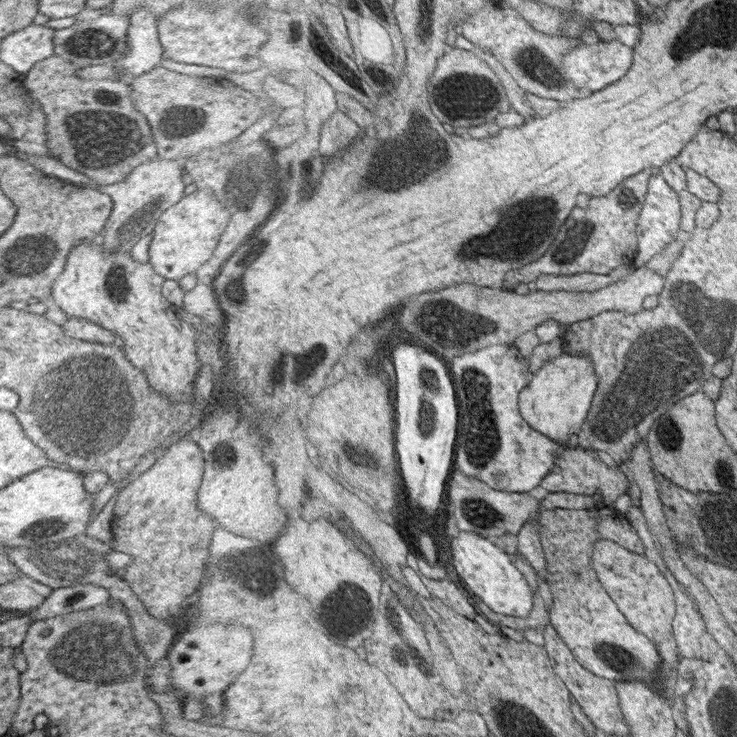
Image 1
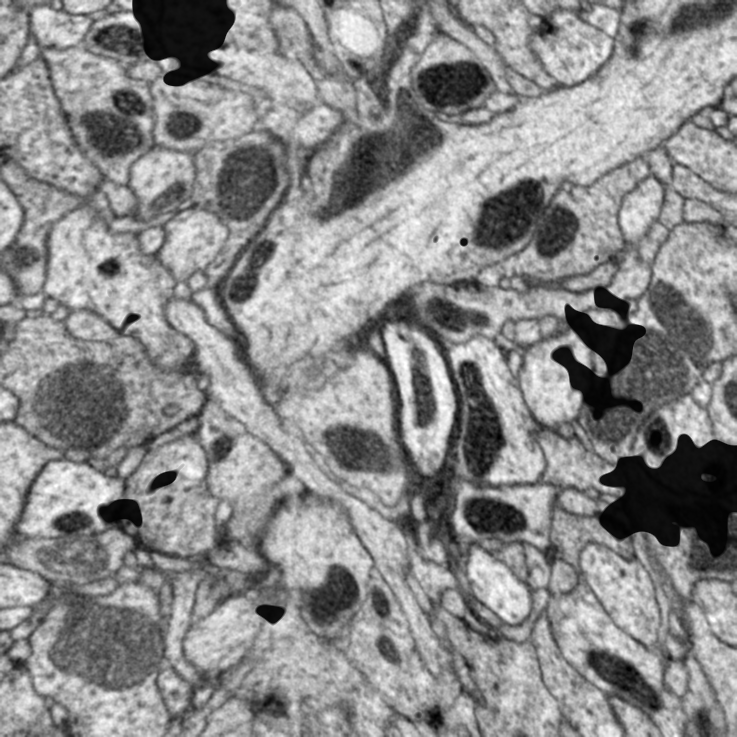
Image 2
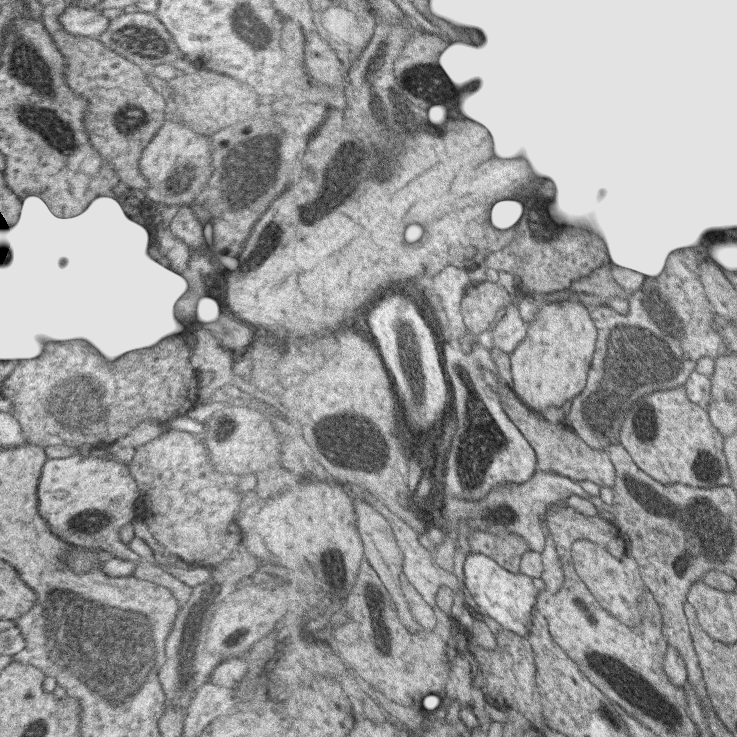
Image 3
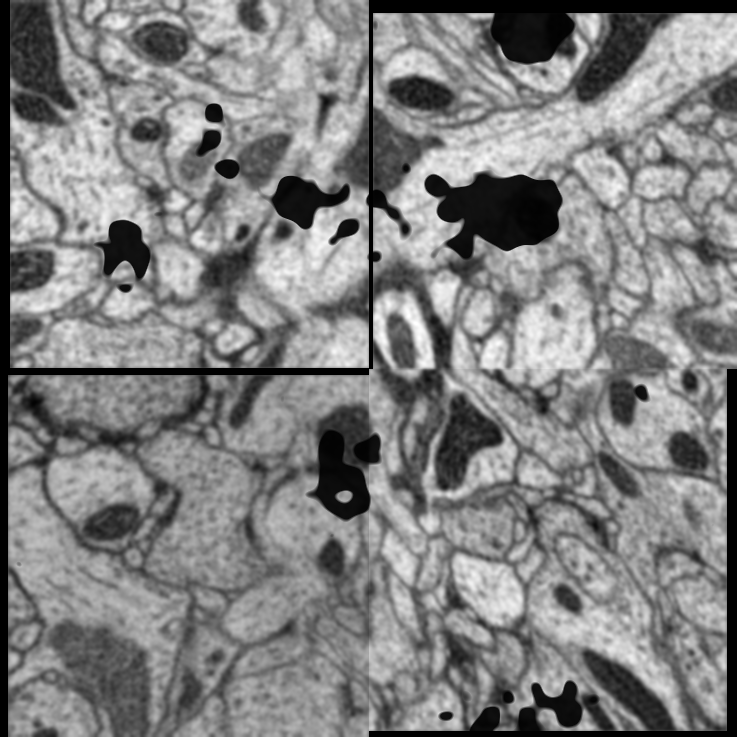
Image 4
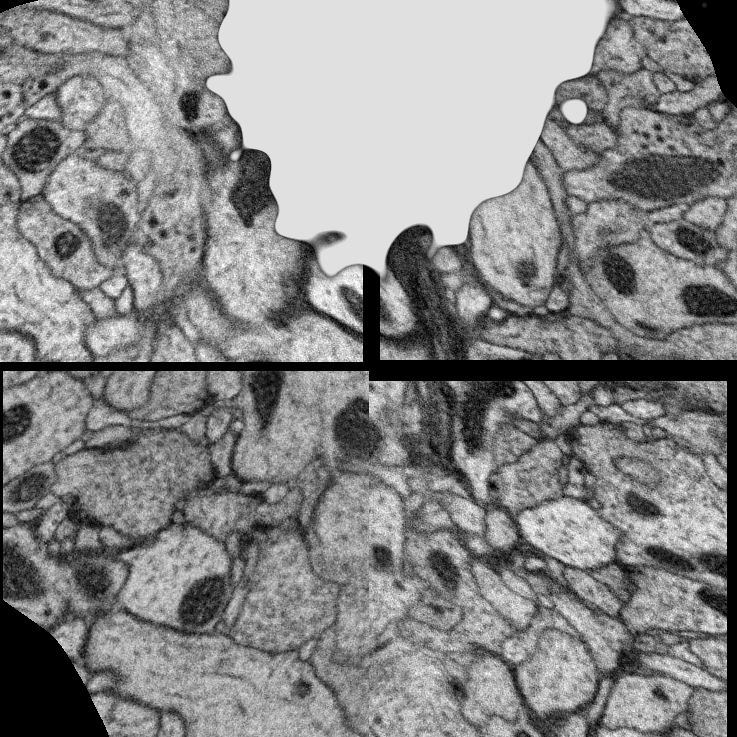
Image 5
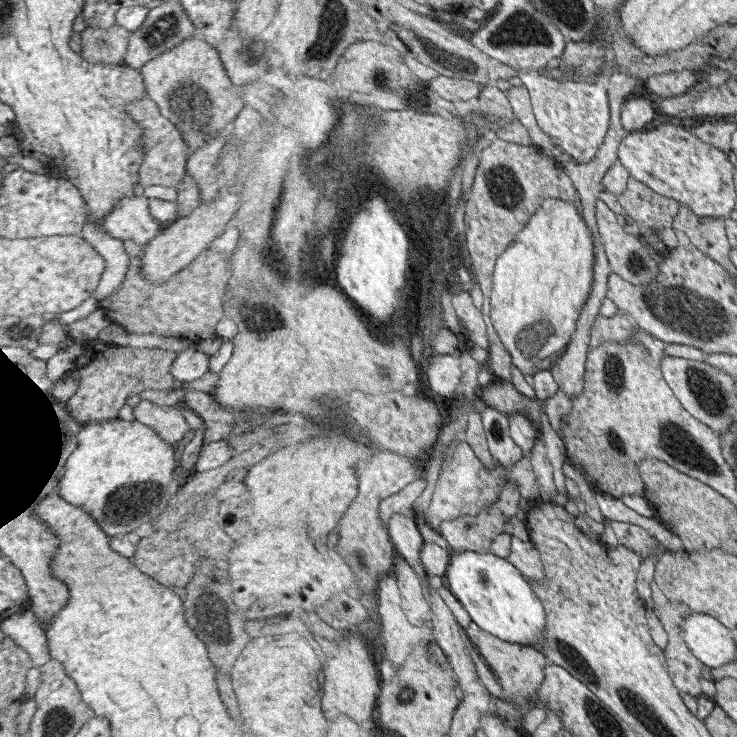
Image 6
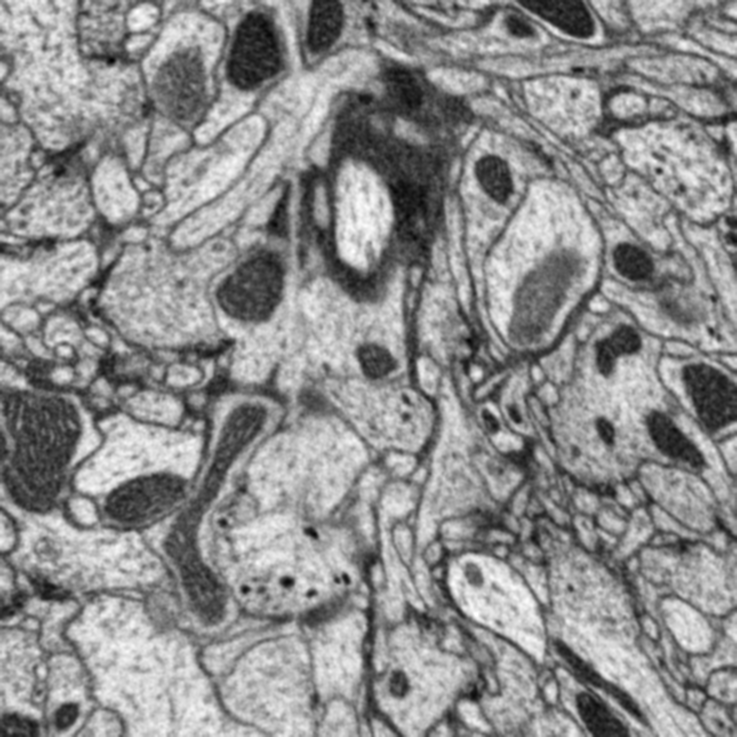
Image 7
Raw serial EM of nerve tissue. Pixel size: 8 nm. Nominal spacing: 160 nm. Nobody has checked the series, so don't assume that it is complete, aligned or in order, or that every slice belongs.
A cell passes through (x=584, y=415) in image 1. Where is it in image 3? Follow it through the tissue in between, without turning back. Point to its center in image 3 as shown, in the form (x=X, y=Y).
(x=553, y=366)

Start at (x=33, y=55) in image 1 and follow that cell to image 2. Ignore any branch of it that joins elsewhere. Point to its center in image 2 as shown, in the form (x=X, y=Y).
(x=51, y=29)

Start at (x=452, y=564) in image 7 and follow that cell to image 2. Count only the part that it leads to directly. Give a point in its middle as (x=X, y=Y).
(x=492, y=581)

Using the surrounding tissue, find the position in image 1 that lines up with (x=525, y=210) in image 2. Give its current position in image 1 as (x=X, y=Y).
(x=532, y=213)

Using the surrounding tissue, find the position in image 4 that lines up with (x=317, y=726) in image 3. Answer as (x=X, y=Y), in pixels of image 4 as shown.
(x=324, y=732)

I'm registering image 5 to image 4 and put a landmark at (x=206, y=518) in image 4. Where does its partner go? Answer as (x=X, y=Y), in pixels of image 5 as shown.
(x=276, y=571)

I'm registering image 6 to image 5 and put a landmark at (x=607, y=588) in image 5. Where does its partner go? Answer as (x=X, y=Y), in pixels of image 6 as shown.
(x=509, y=661)

